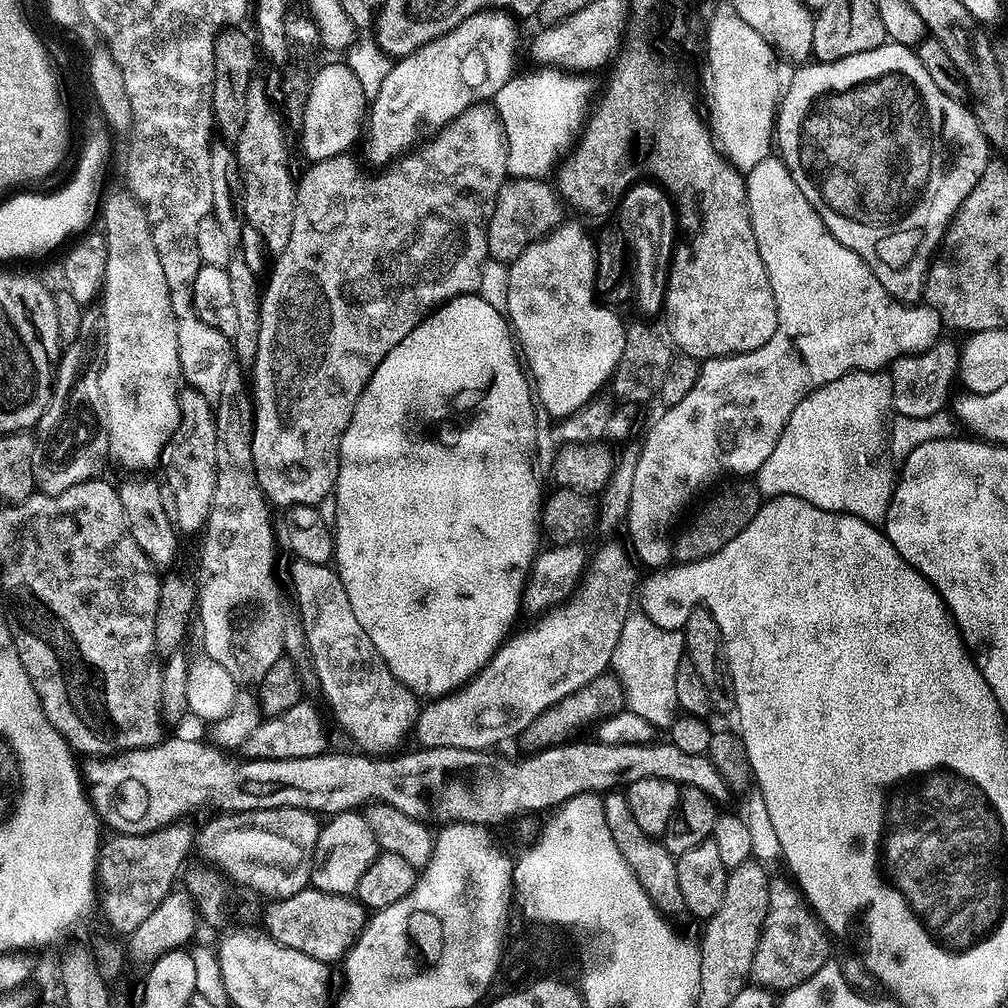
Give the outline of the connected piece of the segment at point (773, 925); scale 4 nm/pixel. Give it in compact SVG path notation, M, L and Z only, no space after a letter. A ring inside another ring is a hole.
M773 879L768 885L770 902L766 910L764 929L760 931L758 946L754 950L750 977L753 985L769 989L776 994L797 988L802 982L818 974L820 967L830 960L829 933L822 927L799 887L785 880Z

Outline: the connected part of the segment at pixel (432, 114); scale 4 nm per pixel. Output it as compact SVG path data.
M481 10L443 32L437 40L424 44L409 56L399 57L393 63L396 65L389 72L387 69L383 73L378 94L370 100L370 111L366 116L369 158L380 163L380 166L385 165L411 149L421 139L419 129L424 130L427 126L443 127L470 105L491 101L514 75L512 67L516 64L515 22L517 23L507 11Z

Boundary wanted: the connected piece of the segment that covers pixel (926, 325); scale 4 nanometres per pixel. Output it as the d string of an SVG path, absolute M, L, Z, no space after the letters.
M773 154L758 162L758 166L746 173L746 183L750 222L758 242L758 254L762 254L770 278L770 290L774 290L778 326L774 334L770 334L770 342L758 346L758 350L703 361L699 365L697 382L686 398L680 405L664 408L656 420L656 428L649 430L652 456L636 461L634 490L630 490L626 517L628 534L636 549L634 556L641 565L664 566L673 559L673 543L664 537L672 524L668 512L678 511L679 504L686 503L707 480L723 472L733 472L736 478L748 478L760 469L762 462L770 458L770 450L778 446L778 438L782 430L786 430L786 422L790 422L790 414L794 414L794 406L798 406L802 398L826 386L826 382L842 378L847 372L887 369L899 356L914 356L931 348L934 338L941 335L940 315L927 302L906 304L893 300L886 286L874 278L870 266L830 234L822 218L816 215L814 206L810 206L806 194L798 190L798 182L794 182L779 155Z

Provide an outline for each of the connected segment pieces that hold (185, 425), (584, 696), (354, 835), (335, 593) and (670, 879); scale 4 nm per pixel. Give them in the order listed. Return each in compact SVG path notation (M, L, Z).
M184 386L180 390L180 421L174 435L160 456L160 464L168 475L170 515L177 533L199 533L208 522L210 506L214 502L214 482L218 462L216 418L213 401L206 399L198 390Z
M605 674L586 682L586 686L574 690L574 694L562 698L557 704L550 706L542 714L538 714L538 718L534 718L534 722L530 722L530 726L526 726L526 730L520 733L518 743L525 748L525 753L540 752L544 748L571 741L577 735L575 732L579 728L592 723L595 725L616 712L625 711L625 708L624 691L620 686L620 681L615 675Z
M359 811L339 812L337 816L325 819L323 821L318 842L312 851L312 865L308 875L309 885L317 888L320 892L326 894L338 894L339 896L352 896L358 886L358 878L366 872L366 866L378 855L374 830L366 826L366 818Z
M293 559L292 563L292 592L296 595L296 608L300 627L306 634L308 652L312 655L312 672L332 707L338 723L344 727L344 732L357 744L361 753L371 754L380 758L392 754L400 747L399 744L407 738L416 727L416 719L420 717L421 701L416 693L411 692L386 666L382 654L374 650L374 642L362 630L358 618L354 618L354 610L350 610L350 602L346 598L346 590L342 586L340 576L335 567L318 562L306 562Z
M612 790L603 797L604 813L606 814L606 826L610 826L610 838L614 838L614 846L626 858L626 866L638 878L642 890L654 902L659 912L671 914L671 912L685 911L682 902L682 890L678 886L678 870L676 869L676 857L666 850L666 846L657 837L648 836L642 826L638 826L634 819L634 813L630 810L630 802L627 795L620 790Z

